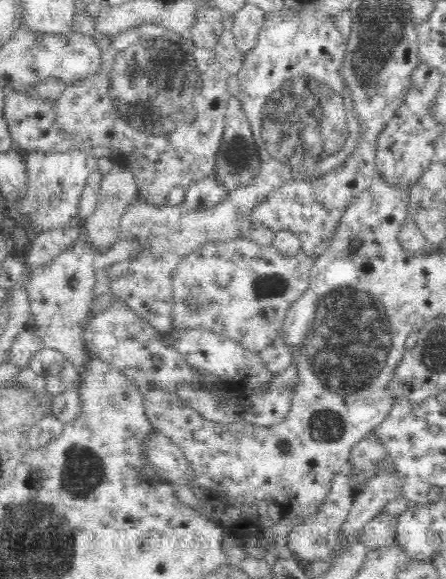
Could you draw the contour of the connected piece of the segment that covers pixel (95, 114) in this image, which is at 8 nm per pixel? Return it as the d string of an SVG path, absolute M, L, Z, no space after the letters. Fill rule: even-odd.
M140 24L140 25L139 25L139 26L136 26L136 27L133 27L133 28L128 28L128 29L125 29L125 30L124 30L124 31L123 31L123 32L120 32L120 33L119 33L119 34L118 34L118 35L117 35L117 36L112 36L112 38L111 38L111 40L113 40L113 44L112 44L112 45L113 45L113 46L117 46L117 48L123 48L123 50L121 50L121 52L111 52L111 53L110 53L110 54L108 54L108 55L106 55L106 57L105 57L105 58L104 58L104 59L103 59L103 61L102 61L102 64L101 64L101 68L100 68L100 69L99 69L99 70L98 70L98 71L97 71L97 72L95 72L95 73L93 73L93 74L91 74L91 75L88 75L88 76L87 76L87 77L85 77L85 78L83 78L83 79L81 79L81 80L80 80L80 81L77 81L77 82L74 82L74 84L71 84L71 85L69 85L69 86L67 86L67 88L65 88L65 91L64 91L64 92L63 92L63 94L61 94L61 96L60 96L60 98L58 98L58 99L57 99L57 100L55 100L55 101L54 101L54 110L55 110L55 111L56 111L56 114L57 114L57 116L56 116L56 124L58 124L58 126L60 126L60 128L62 128L62 130L64 130L64 131L65 131L65 132L66 132L66 133L67 133L67 134L69 134L69 135L70 135L70 136L72 136L72 138L73 138L73 139L74 139L74 142L75 142L75 143L77 143L77 145L78 145L78 146L79 146L79 149L80 149L80 150L81 150L81 151L85 151L85 152L87 152L87 154L90 154L90 155L91 155L91 156L94 156L94 157L95 157L95 158L98 158L98 159L100 159L100 158L108 158L108 159L109 159L109 160L111 160L111 161L112 161L112 162L113 162L113 163L114 163L114 164L117 164L117 165L123 165L123 166L124 166L124 167L127 167L127 168L128 168L128 169L129 169L129 170L130 170L130 171L131 171L131 172L132 172L132 173L133 173L133 178L134 178L134 179L135 179L135 184L136 184L136 185L137 185L137 188L138 188L138 190L139 190L139 194L140 194L140 195L142 195L142 198L144 198L144 200L146 200L146 201L147 201L147 202L148 202L148 203L149 203L149 204L154 204L154 205L155 205L155 206L163 206L163 204L167 204L167 205L169 205L169 206L177 206L177 204L182 204L182 202L183 202L183 201L184 201L184 198L185 198L185 192L186 192L186 190L187 190L187 186L189 186L189 184L191 184L191 182L197 182L197 181L200 181L200 180L201 180L201 179L202 179L202 178L205 178L205 177L208 177L208 176L211 176L211 175L213 175L213 168L215 168L215 156L217 156L217 152L219 152L219 146L220 146L220 144L221 144L221 139L222 139L222 136L223 136L223 132L224 132L224 126L225 126L225 122L224 122L224 116L225 116L225 113L226 113L226 110L227 110L227 104L228 104L228 100L229 100L229 97L230 97L230 96L231 96L231 95L232 95L232 93L233 93L233 90L232 90L232 89L230 89L230 87L229 87L229 83L228 83L228 78L229 78L229 76L228 76L228 74L227 74L227 71L226 71L226 70L225 70L225 69L223 69L223 65L221 65L221 63L219 63L219 62L220 62L220 61L219 61L219 58L217 58L217 56L216 56L216 55L215 55L215 53L214 53L214 51L213 51L213 50L212 50L212 49L202 49L202 50L200 50L200 51L198 51L198 50L197 50L197 49L196 49L196 48L194 48L194 47L193 47L193 45L192 45L192 43L191 43L191 42L190 42L190 40L189 40L189 38L188 38L188 37L187 37L187 38L182 38L182 37L181 37L181 36L180 36L180 34L179 34L179 33L176 33L176 32L173 32L173 31L172 31L172 30L169 30L169 29L166 29L166 28L165 28L165 27L163 27L163 26L161 26L161 25L157 25L157 24ZM109 56L125 56L125 60L123 60L123 62L121 62L121 60L115 60L115 58L111 58L111 60L109 60ZM119 62L121 62L121 64L123 64L123 66L121 66L121 68L123 68L123 70L121 70L121 68L117 68L117 70L115 70L115 68L109 68L109 66L113 66L113 64L119 64ZM119 70L121 70L121 72L123 72L123 76L119 76L119 74L117 74L117 72L119 72Z

